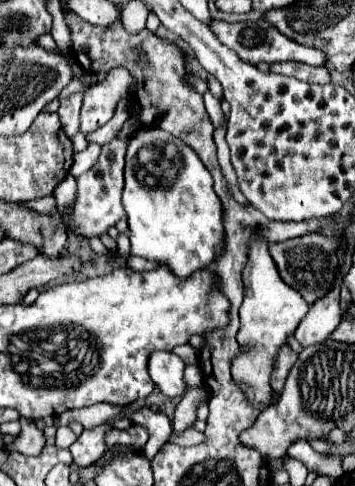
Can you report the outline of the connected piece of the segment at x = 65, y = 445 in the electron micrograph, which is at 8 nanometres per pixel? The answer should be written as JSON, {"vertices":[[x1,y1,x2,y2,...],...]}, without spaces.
{"vertices":[[67,425,57,429,54,444,58,448,68,449,70,445,76,441,76,439,76,435]]}

